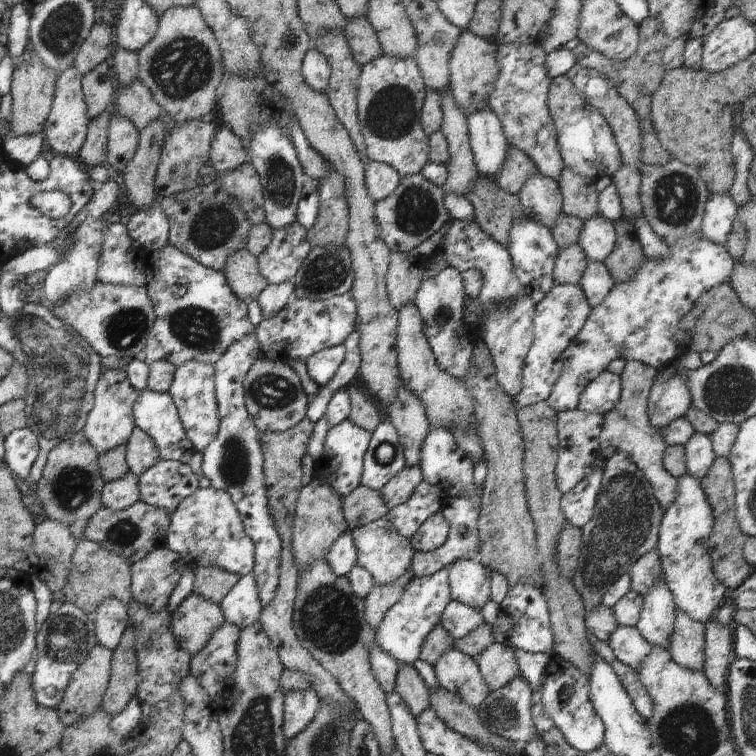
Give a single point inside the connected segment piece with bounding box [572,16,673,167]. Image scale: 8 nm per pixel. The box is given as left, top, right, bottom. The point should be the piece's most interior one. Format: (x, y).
(637, 78)

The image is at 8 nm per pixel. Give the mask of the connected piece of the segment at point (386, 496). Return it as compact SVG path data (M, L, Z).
M404 467L386 483L386 486L383 486L380 494L386 506L393 509L400 503L406 502L422 481L423 474L420 467Z

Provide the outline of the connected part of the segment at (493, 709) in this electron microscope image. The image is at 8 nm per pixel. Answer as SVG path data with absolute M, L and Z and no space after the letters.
M520 674L520 677L513 678L512 681L507 682L506 686L493 691L490 690L486 700L477 708L477 713L482 724L492 734L510 741L524 741L527 743L538 737L537 728L531 717L532 697L532 689Z

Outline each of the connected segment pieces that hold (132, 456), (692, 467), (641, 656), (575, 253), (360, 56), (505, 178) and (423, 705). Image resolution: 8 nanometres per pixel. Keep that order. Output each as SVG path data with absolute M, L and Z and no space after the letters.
M135 427L125 445L127 448L125 459L129 471L137 477L162 460L155 442L141 428Z
M695 432L684 445L684 448L688 474L701 481L707 475L717 457L714 454L710 437Z
M618 626L610 635L608 648L612 656L638 672L641 662L650 654L652 646L646 642L636 627Z
M579 243L559 248L553 270L556 285L578 285L587 267L588 258Z
M366 17L347 18L342 31L348 41L352 56L361 68L382 55L376 31Z
M509 144L505 161L495 181L502 190L517 195L536 171L533 160L519 148Z
M399 662L395 690L402 697L414 718L419 717L426 709L430 708L430 688L424 683L413 665Z

